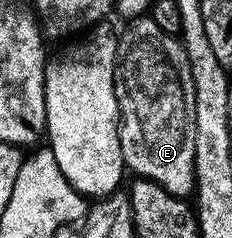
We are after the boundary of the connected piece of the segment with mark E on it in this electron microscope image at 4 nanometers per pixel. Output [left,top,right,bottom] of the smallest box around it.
[115,16,195,199]

